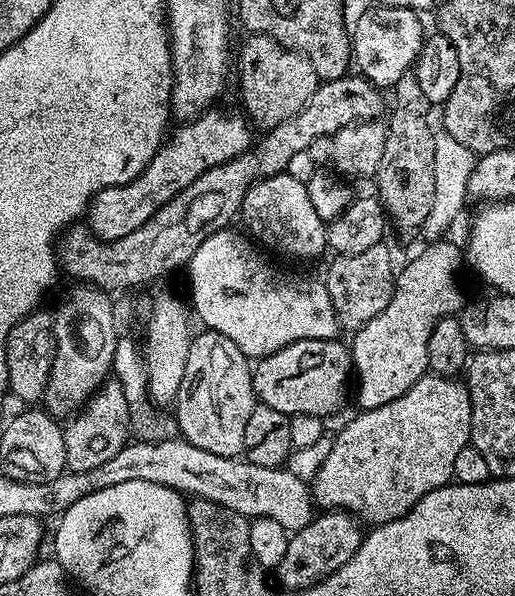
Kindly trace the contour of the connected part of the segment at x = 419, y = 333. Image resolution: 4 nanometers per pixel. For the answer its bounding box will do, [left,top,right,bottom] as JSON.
[349,238,464,408]

